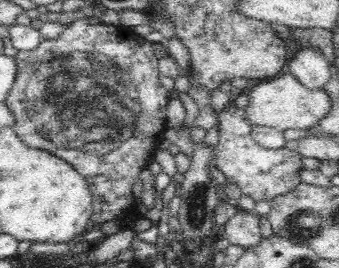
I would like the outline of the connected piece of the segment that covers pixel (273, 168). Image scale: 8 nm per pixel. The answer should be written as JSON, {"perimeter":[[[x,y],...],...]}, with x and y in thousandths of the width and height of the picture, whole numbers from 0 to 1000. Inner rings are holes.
{"perimeter":[[[673,388],[640,425],[640,463],[649,463],[649,519],[634,552],[631,616],[670,675],[711,701],[714,724],[740,731],[752,754],[782,746],[796,761],[808,735],[867,709],[888,683],[876,646],[894,623],[888,575],[850,552],[773,552],[740,507],[740,463],[708,396]]]}

